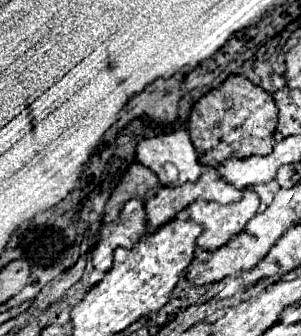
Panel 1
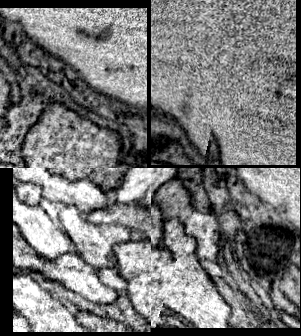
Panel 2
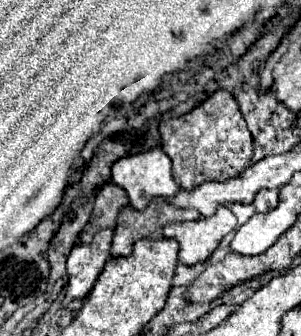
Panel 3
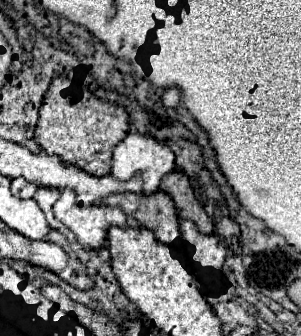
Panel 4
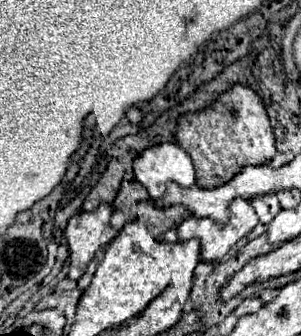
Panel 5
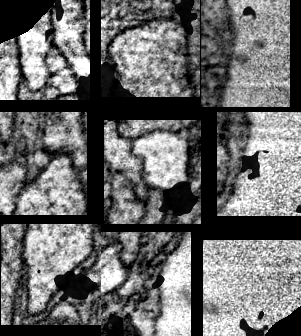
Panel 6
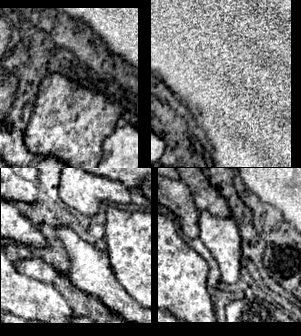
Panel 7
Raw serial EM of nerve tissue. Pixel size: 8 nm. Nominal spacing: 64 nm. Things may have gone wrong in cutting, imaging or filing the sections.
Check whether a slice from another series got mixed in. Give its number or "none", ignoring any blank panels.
none

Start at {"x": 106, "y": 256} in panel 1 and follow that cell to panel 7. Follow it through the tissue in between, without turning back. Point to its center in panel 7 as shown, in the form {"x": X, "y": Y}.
{"x": 221, "y": 237}

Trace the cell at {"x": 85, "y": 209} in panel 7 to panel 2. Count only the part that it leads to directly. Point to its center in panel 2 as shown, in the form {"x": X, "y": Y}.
{"x": 94, "y": 244}

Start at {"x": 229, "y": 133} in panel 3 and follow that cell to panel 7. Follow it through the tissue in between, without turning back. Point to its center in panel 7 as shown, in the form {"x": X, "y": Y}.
{"x": 70, "y": 123}

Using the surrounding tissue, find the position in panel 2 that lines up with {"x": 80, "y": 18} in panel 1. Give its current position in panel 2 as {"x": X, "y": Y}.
{"x": 216, "y": 35}

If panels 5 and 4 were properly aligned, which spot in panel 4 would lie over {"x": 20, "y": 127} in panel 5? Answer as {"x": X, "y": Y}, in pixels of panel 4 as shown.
{"x": 279, "y": 148}

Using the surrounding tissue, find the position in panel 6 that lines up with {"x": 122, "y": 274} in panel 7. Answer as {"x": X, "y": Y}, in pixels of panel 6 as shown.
{"x": 20, "y": 201}

